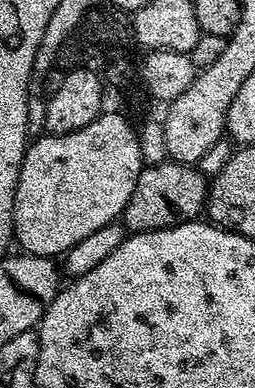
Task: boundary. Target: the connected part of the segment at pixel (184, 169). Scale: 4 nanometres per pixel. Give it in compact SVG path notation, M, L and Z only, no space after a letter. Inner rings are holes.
M174 162L146 165L137 178L137 186L133 186L133 194L125 206L121 223L128 233L134 234L194 220L204 211L208 187L208 177L198 167Z

